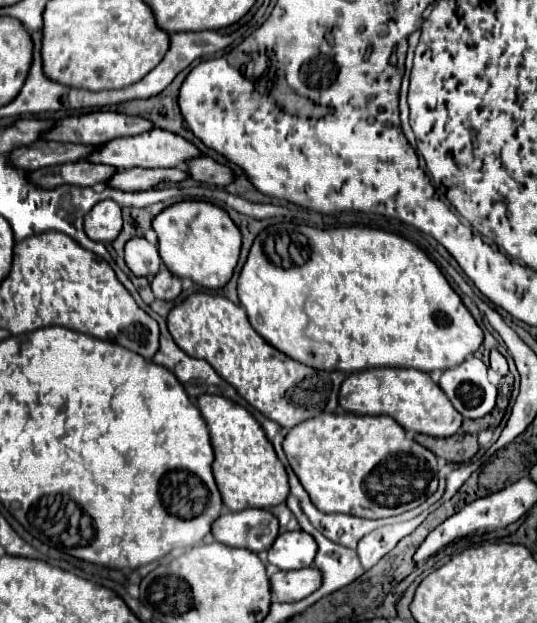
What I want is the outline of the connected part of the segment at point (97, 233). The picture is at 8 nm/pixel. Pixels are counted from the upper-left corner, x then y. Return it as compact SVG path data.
M103 200L95 204L85 216L85 232L91 240L113 242L121 232L121 206L113 200Z

